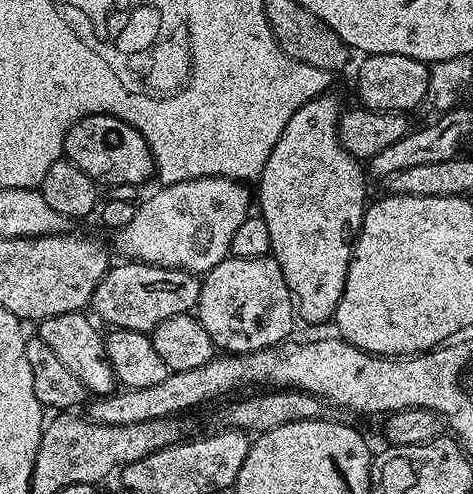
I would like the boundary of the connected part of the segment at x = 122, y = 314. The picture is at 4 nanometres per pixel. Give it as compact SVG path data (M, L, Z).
M134 259L128 260L127 265L112 264L105 276L97 283L97 287L91 296L90 312L100 322L111 325L112 330L128 329L138 333L150 334L165 319L173 319L173 315L191 313L199 304L200 278L193 273L187 273L184 269L162 269L156 265L144 265L143 262Z

